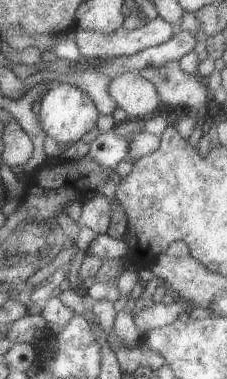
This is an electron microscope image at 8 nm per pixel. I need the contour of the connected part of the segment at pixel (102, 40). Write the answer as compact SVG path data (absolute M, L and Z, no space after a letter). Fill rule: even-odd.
M158 16L139 29L118 28L112 34L75 30L75 42L86 58L112 59L125 55L130 57L149 47L165 44L177 32L178 29L170 22Z

